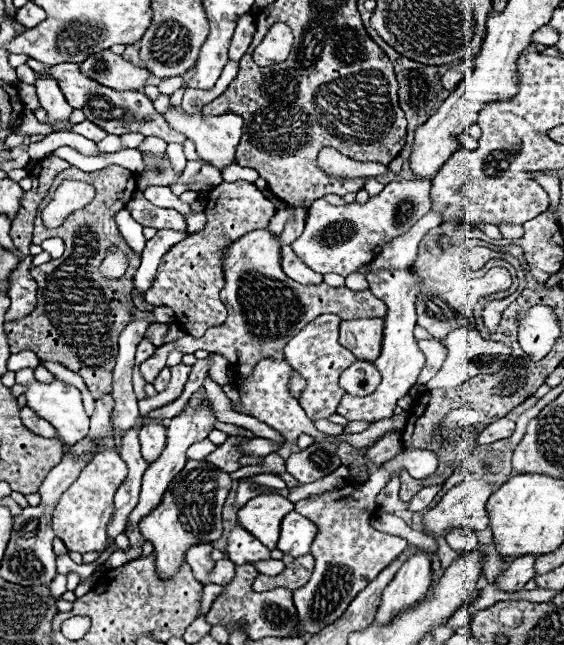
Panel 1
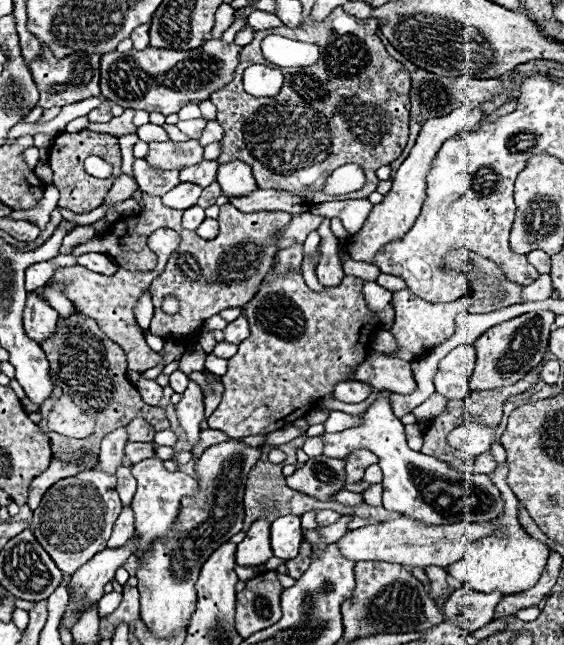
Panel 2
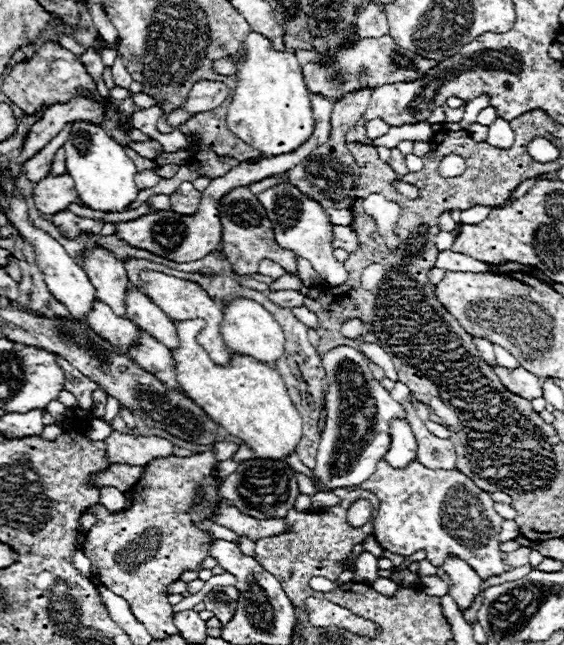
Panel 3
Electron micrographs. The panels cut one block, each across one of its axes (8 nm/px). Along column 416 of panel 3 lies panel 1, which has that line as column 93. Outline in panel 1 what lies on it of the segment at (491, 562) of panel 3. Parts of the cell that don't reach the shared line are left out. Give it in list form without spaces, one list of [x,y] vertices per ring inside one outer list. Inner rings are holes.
[[[108,450],[98,454],[76,478],[76,482],[58,498],[52,510],[52,528],[56,538],[60,538],[68,552],[92,552],[102,550],[106,546],[106,524],[112,516],[112,498],[116,488],[126,478],[126,462],[116,454],[116,450]]]

